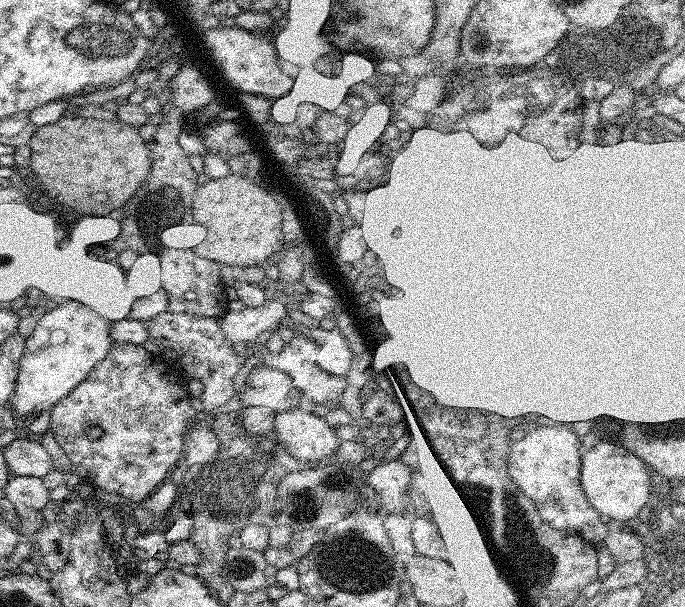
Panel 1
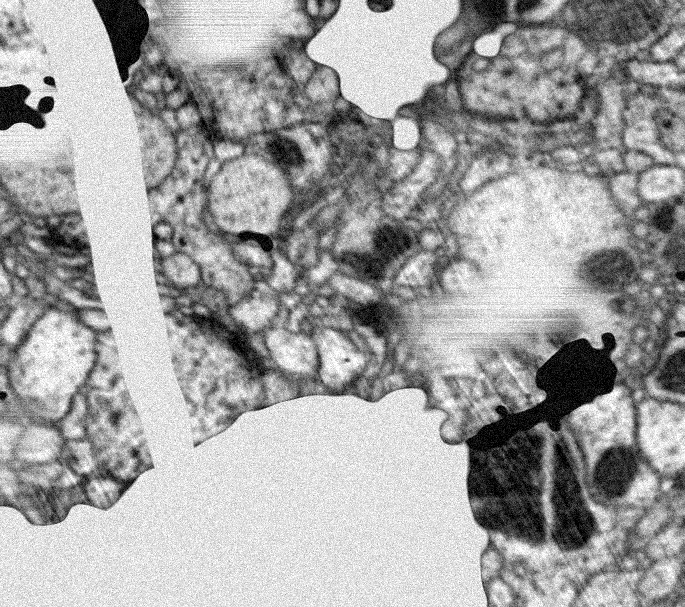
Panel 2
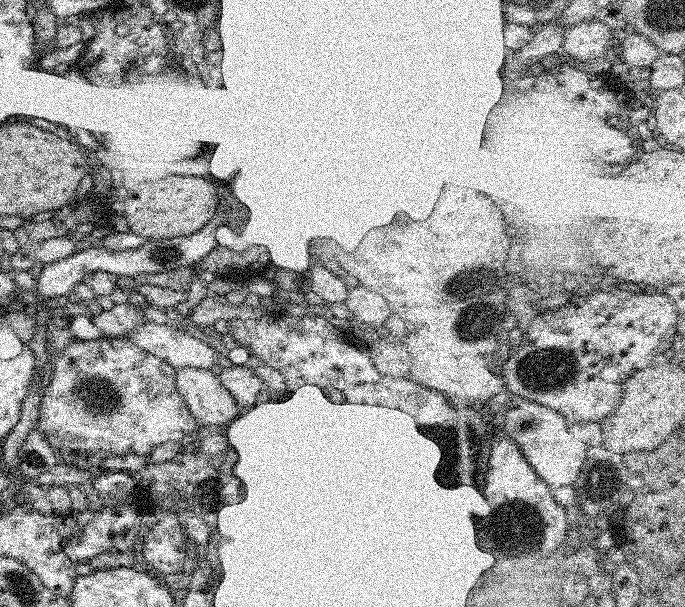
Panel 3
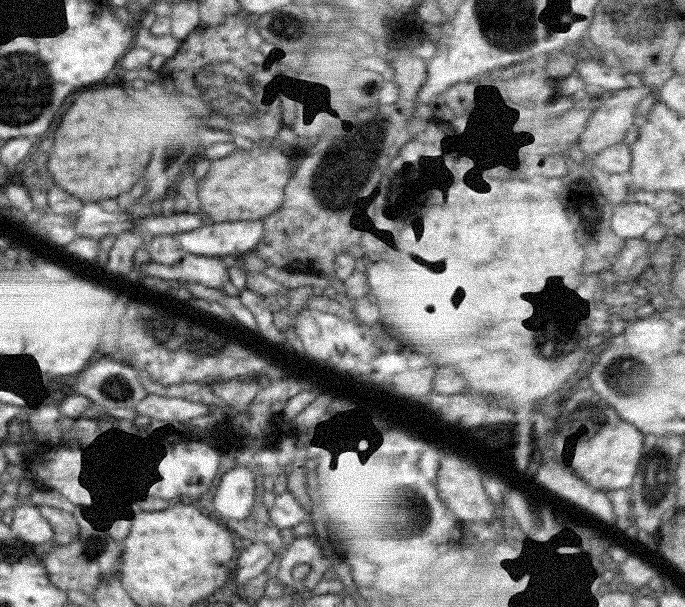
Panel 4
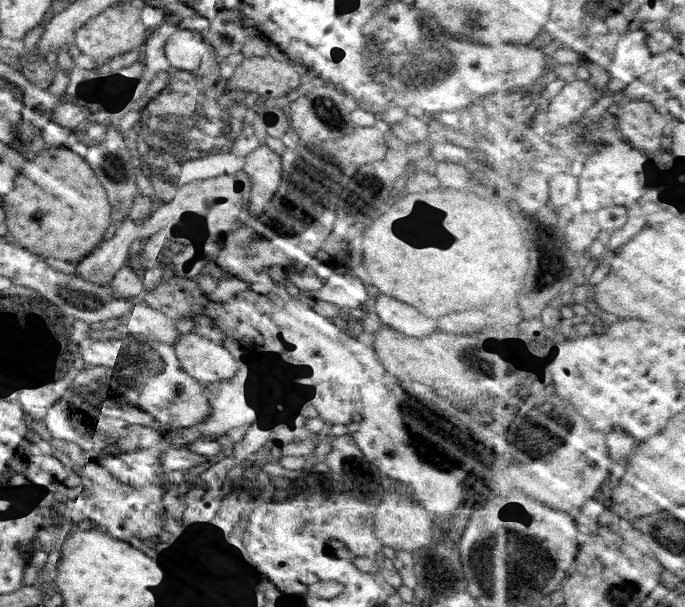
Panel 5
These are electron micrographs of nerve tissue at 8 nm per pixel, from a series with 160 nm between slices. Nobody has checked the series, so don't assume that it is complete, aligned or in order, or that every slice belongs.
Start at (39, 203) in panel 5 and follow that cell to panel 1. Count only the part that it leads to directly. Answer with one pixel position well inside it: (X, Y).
(109, 163)

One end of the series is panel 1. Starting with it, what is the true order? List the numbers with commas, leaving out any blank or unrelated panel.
1, 2, 3, 4, 5

